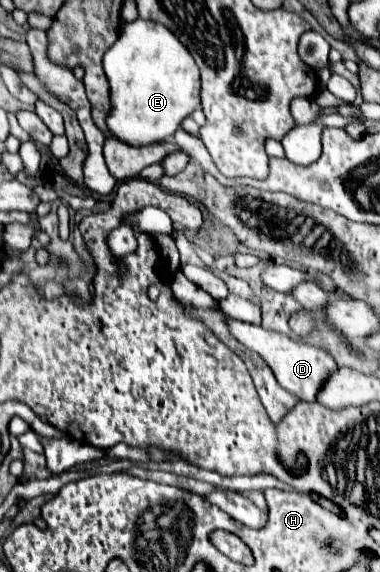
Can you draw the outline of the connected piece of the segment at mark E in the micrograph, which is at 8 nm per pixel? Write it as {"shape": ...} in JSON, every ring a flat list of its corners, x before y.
{"shape":[[144,19,130,21,120,33,118,41,104,53,104,71,110,83,110,111,106,115,106,129,116,139,142,147,162,143,176,133,180,123,200,105,200,71,188,49,160,23]]}

